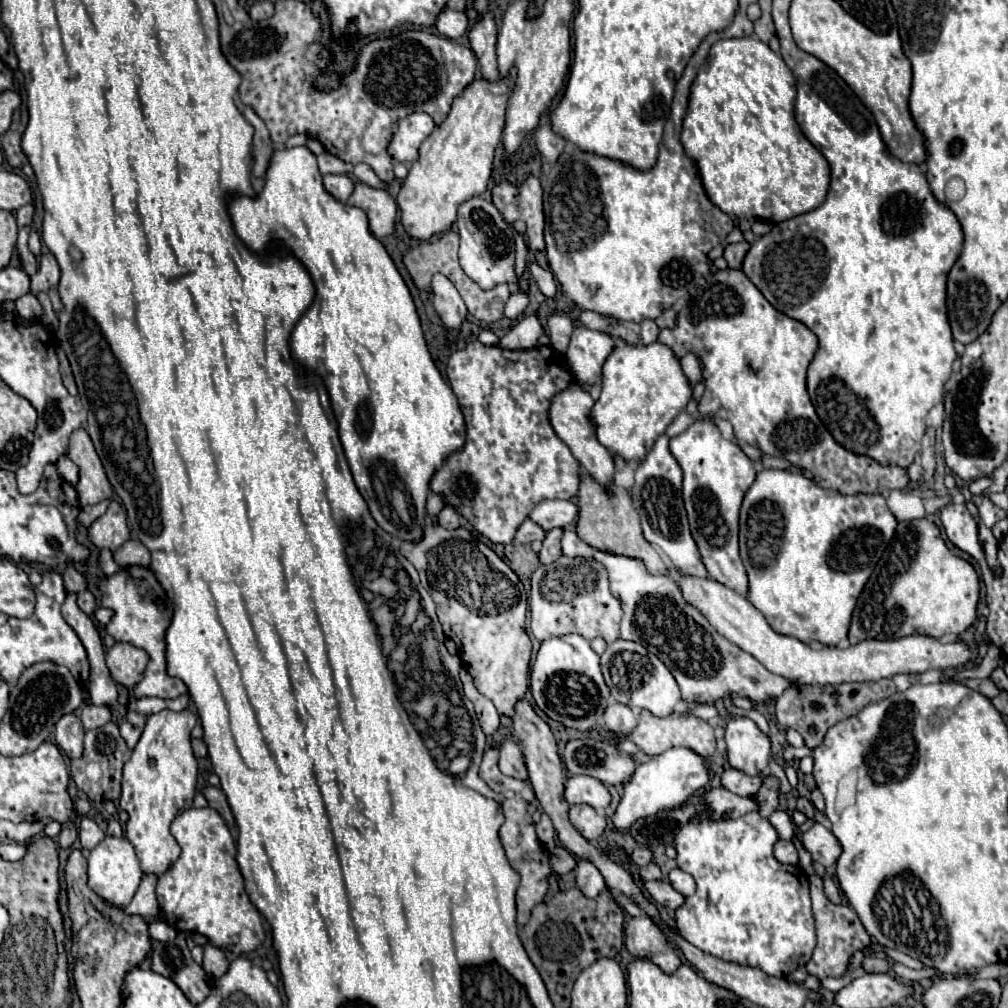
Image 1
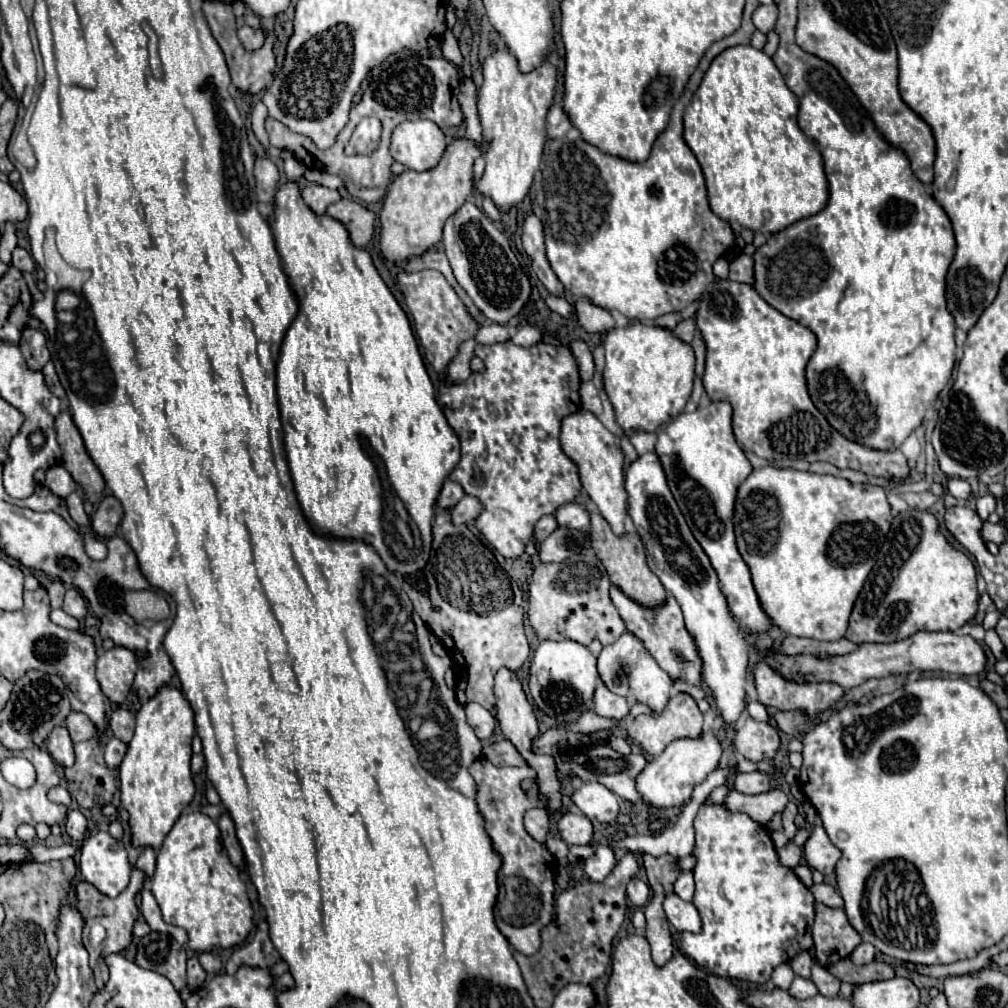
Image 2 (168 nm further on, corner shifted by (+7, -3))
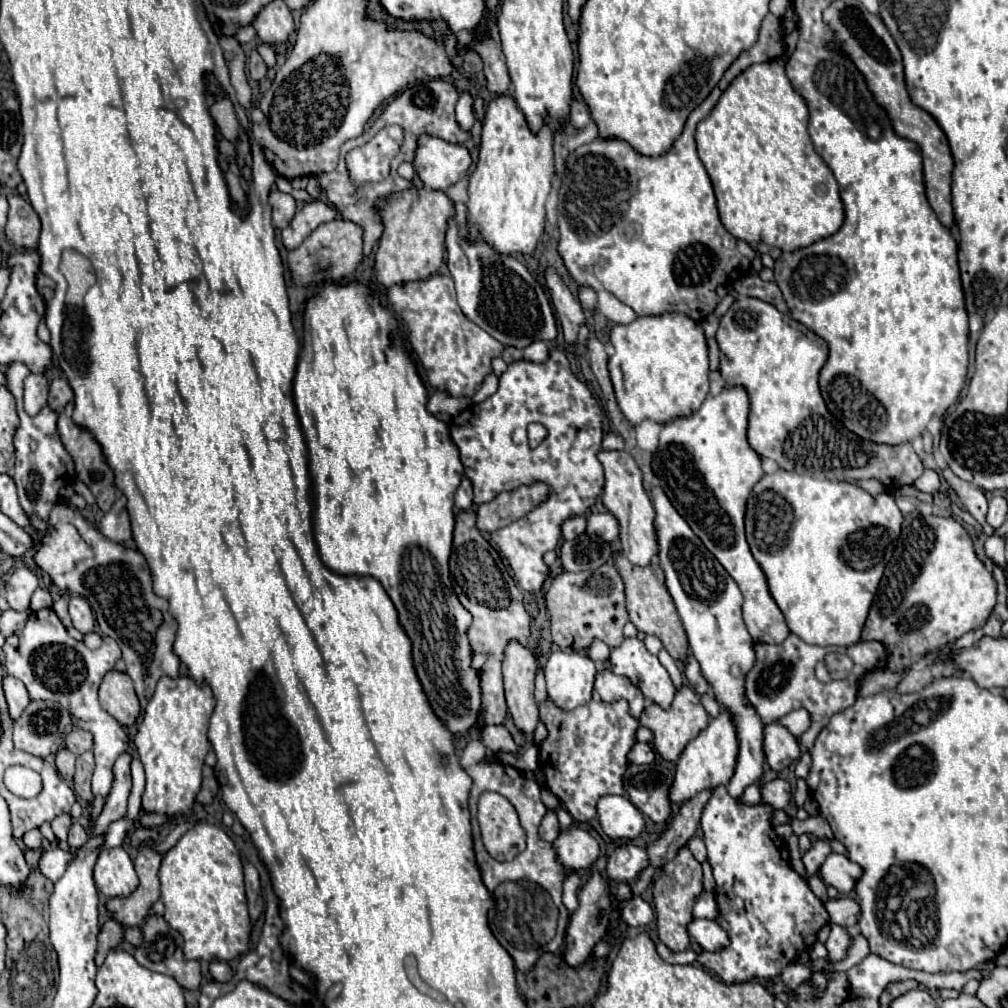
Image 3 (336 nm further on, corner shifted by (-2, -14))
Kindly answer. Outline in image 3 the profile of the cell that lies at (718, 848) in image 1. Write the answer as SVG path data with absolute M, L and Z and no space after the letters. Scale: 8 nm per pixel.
M717 786L701 816L703 842L707 846L707 858L717 882L715 896L721 912L721 918L717 922L727 930L731 944L719 952L701 952L699 964L713 970L727 984L747 982L751 978L779 976L779 972L787 964L797 962L799 954L815 944L817 932L829 922L823 902L807 886L807 880L803 880L791 868L789 848L785 840L781 840L773 830L771 814L773 814L773 806L767 806L763 802L755 806L741 804L739 800L727 794L725 786Z

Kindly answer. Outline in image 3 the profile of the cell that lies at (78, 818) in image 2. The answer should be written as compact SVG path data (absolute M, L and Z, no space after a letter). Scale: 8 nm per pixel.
M73 822L71 828L69 828L69 836L67 836L69 848L71 848L71 850L77 850L77 848L81 848L85 842L87 842L87 832L85 832L85 828L83 828L79 822Z

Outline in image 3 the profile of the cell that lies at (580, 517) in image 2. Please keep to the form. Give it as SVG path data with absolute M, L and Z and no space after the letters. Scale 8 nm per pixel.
M611 512L591 514L587 518L587 532L597 534L607 542L615 542L619 538L619 522Z

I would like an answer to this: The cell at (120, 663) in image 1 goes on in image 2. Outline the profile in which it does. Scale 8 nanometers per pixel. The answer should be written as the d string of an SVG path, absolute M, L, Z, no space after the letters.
M126 647L108 649L98 657L96 679L102 687L102 693L112 703L122 703L126 699L142 657L146 655L138 655Z

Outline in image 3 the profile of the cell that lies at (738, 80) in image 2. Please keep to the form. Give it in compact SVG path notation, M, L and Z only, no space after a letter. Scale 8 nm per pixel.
M765 62L753 64L737 76L721 94L713 112L697 124L697 150L715 190L719 218L735 238L749 244L765 242L783 252L795 252L841 228L845 212L839 198L839 186L829 166L815 152L807 134L807 122L807 104L793 90L785 68L777 62Z

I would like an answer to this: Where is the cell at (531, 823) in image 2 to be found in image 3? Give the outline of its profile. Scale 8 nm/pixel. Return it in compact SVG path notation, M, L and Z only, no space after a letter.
M549 810L549 812L545 814L541 826L539 826L539 836L541 836L541 840L545 840L545 842L553 842L553 840L559 836L559 832L561 832L561 828L559 828L557 814L555 814L553 810Z

